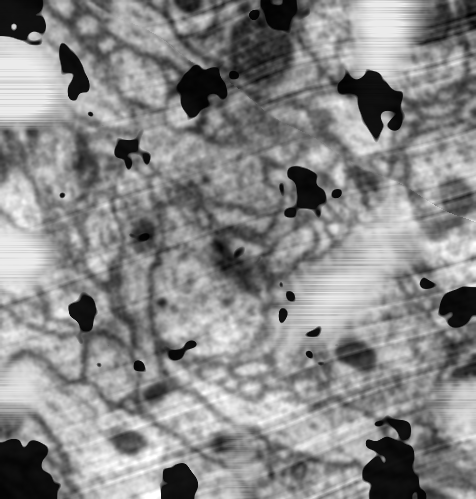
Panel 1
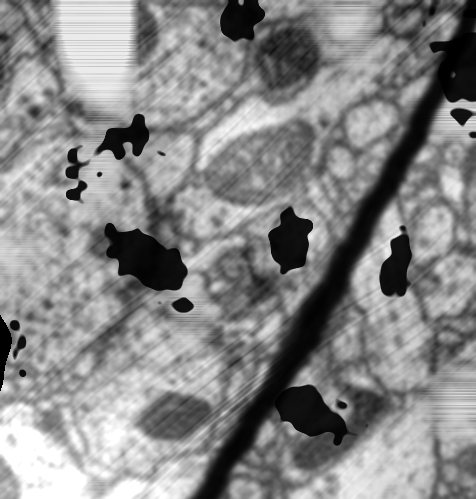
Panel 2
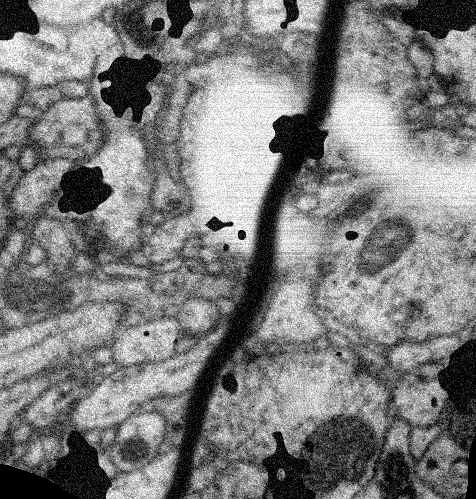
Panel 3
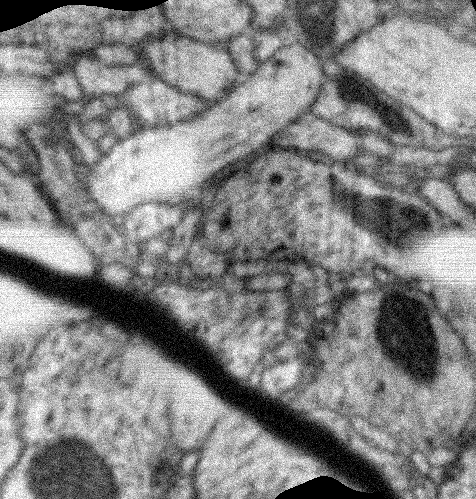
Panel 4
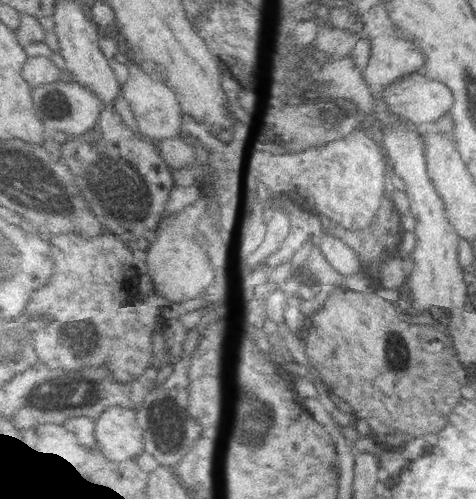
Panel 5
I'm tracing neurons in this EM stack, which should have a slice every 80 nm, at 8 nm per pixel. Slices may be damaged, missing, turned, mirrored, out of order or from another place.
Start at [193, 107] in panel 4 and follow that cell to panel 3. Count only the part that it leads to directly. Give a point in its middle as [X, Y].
[35, 188]

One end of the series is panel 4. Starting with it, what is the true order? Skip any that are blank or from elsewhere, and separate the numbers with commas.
4, 2, 3, 1, 5

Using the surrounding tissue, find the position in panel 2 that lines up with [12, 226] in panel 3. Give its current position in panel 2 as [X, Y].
[460, 176]

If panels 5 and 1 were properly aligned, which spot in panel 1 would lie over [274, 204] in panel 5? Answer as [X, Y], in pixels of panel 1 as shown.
[230, 241]

